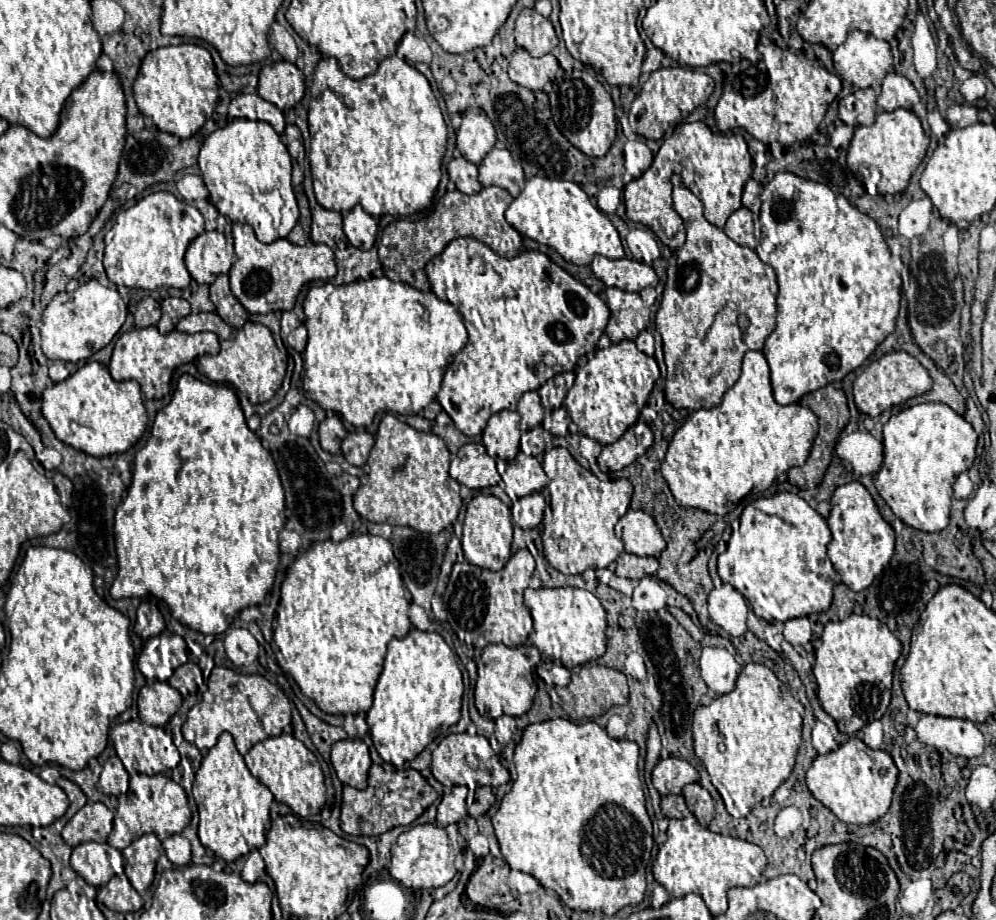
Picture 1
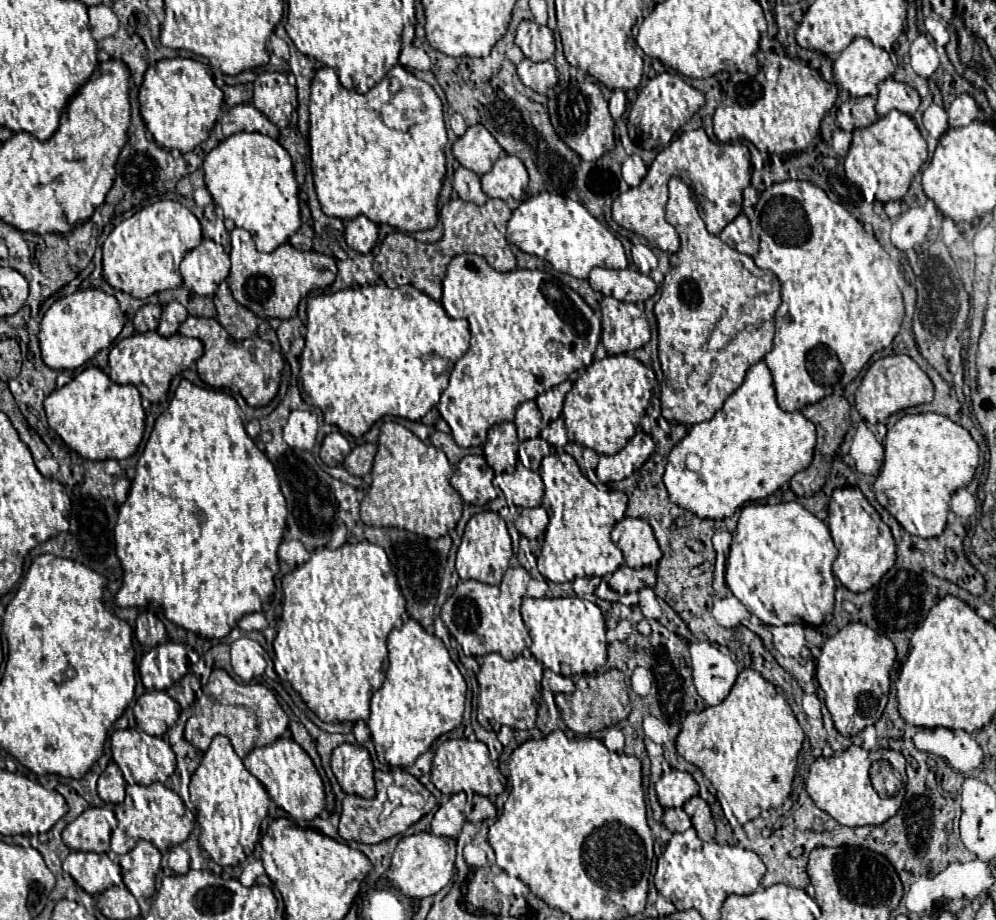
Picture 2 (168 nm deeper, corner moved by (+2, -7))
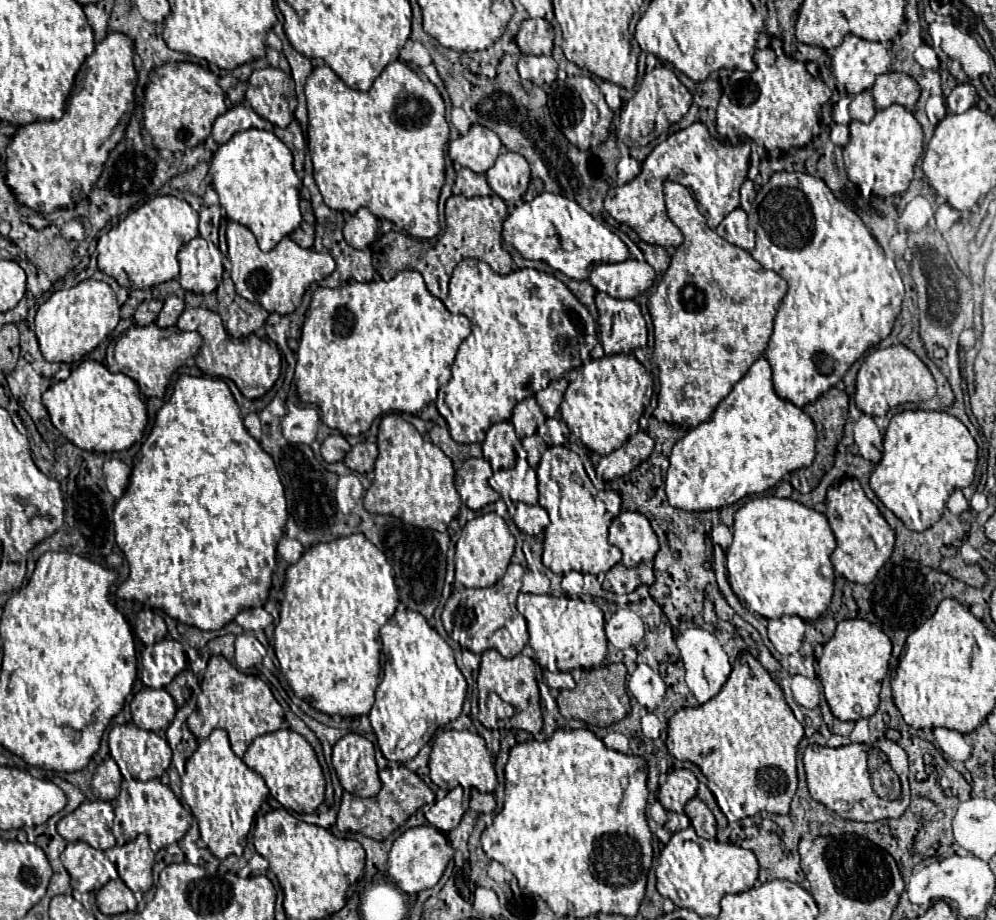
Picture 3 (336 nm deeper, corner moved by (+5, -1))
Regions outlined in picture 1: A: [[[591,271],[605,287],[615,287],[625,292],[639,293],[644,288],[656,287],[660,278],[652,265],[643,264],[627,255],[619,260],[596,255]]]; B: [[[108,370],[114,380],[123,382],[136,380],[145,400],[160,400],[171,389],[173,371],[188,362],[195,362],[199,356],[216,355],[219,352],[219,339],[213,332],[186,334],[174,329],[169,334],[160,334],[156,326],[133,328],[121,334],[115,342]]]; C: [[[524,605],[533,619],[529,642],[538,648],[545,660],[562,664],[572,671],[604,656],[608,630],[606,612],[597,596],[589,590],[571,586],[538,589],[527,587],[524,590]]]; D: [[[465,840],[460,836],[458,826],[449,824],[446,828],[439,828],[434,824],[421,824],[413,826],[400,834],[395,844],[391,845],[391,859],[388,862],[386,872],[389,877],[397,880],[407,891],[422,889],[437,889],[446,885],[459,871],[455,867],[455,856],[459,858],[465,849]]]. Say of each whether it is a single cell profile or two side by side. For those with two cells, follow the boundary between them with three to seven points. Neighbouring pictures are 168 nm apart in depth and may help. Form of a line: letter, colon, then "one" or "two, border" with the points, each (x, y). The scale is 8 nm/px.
A: one
B: one
C: one
D: one

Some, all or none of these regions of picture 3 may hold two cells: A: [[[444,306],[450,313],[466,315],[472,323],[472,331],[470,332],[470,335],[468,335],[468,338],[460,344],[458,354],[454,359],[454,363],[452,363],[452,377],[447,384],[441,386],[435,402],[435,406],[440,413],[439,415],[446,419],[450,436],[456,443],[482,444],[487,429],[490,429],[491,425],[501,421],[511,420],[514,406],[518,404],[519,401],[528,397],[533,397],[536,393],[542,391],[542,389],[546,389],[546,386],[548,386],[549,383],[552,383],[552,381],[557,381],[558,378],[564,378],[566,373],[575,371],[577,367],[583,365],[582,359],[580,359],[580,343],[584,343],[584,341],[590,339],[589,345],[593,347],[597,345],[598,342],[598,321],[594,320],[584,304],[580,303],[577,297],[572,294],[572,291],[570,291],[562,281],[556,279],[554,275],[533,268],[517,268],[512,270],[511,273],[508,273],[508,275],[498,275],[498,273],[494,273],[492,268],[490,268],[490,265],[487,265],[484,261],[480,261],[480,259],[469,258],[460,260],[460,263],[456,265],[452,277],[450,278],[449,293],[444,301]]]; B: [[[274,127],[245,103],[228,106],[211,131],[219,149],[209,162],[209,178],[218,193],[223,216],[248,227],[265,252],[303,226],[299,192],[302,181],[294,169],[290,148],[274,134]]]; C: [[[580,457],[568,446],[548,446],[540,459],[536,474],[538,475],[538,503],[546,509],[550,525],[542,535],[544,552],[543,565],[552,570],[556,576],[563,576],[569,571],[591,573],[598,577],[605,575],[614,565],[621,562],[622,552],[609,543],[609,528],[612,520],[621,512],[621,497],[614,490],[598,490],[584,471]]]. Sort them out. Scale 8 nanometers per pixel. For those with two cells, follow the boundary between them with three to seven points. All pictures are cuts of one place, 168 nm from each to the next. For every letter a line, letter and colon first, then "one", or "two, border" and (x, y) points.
A: one
B: two, border (272, 131), (256, 127), (244, 129), (236, 132), (224, 144), (219, 146)
C: one

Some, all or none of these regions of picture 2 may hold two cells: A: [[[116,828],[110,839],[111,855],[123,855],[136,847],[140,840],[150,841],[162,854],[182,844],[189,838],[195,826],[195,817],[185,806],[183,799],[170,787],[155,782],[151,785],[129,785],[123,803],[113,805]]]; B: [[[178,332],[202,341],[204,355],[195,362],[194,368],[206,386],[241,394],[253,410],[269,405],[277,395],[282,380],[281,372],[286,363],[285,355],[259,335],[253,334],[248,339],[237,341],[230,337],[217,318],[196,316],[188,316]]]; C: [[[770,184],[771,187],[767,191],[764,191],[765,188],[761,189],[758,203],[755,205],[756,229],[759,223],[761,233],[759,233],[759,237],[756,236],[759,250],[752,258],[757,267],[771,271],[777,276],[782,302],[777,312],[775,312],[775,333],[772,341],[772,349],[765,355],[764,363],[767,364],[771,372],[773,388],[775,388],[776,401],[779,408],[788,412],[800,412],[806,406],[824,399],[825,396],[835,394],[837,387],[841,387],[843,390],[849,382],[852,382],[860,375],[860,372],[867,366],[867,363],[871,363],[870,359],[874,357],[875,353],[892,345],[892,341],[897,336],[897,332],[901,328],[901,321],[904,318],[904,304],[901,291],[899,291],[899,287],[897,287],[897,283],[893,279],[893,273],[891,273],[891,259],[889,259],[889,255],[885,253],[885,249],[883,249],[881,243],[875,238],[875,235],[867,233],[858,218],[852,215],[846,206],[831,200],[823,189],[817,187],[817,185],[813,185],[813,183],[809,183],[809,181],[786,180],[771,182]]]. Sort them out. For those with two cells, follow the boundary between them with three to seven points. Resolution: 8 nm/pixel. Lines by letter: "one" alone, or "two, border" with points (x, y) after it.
A: one
B: one
C: one

